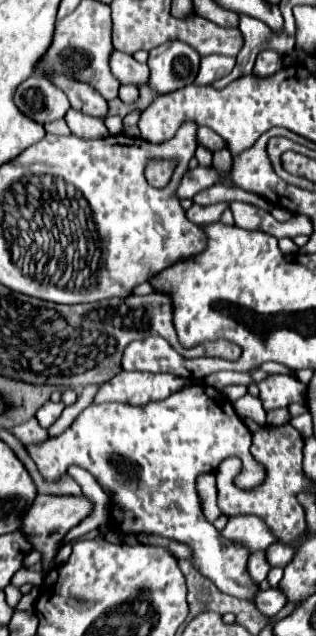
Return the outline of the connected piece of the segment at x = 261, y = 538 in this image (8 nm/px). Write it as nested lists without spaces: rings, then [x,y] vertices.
[[[255,515],[229,517],[229,523],[221,531],[221,535],[229,541],[249,547],[251,551],[263,551],[275,541],[273,535],[269,535],[269,529],[265,527],[265,523],[261,523],[261,519],[257,519]]]

